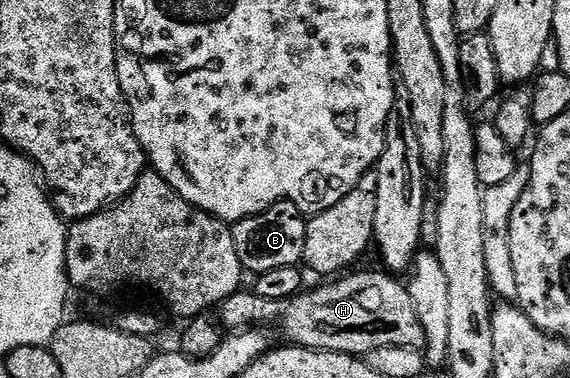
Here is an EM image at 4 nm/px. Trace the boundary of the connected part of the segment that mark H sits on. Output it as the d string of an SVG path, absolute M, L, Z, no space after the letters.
M387 271L380 272L356 272L353 276L344 274L335 282L324 282L321 288L313 292L301 291L299 296L293 296L290 300L267 300L256 295L252 290L241 290L224 303L219 305L218 319L225 329L247 330L257 326L268 326L277 320L289 345L301 348L313 348L314 350L334 350L345 352L351 356L367 357L374 350L382 350L382 346L410 346L423 349L424 327L418 318L418 310L414 310L414 302L410 302L410 294L403 283L400 284L395 275Z

